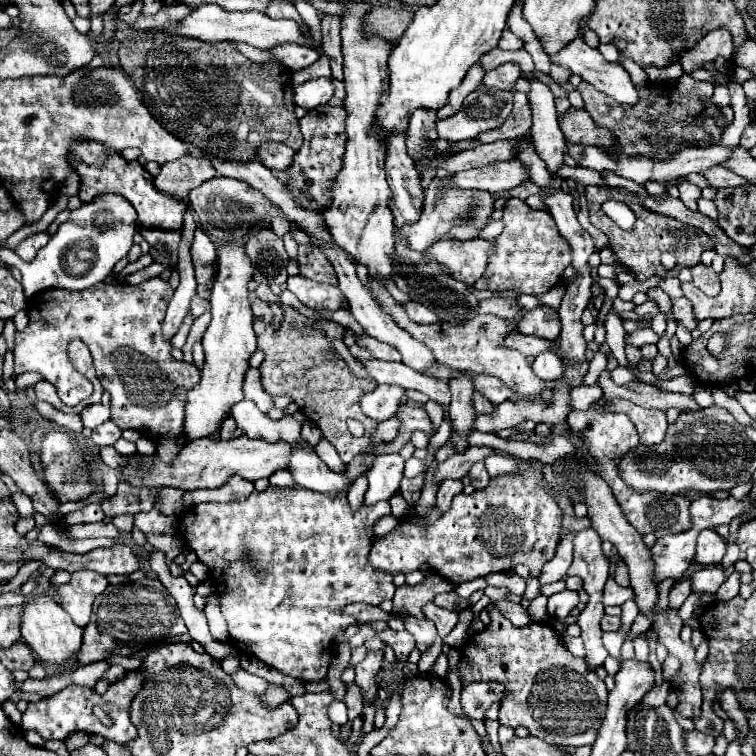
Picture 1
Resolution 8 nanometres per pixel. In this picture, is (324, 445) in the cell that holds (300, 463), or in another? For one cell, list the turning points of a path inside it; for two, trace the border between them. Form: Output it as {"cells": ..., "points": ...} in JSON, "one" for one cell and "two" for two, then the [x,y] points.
{"cells":"two","points":[[313,450],[327,464],[330,470],[344,473]]}

